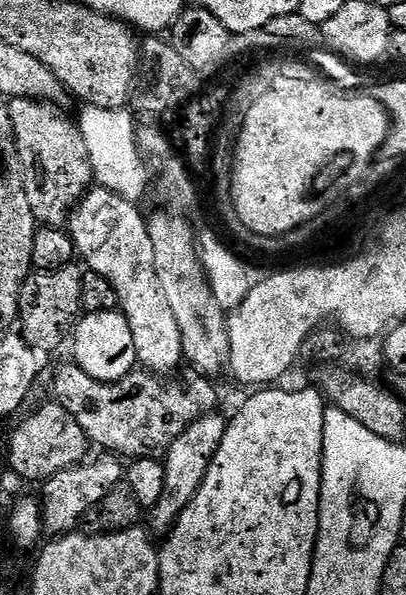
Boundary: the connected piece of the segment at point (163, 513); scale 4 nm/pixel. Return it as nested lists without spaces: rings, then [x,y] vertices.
[[[222,413],[206,415],[193,425],[189,425],[189,429],[185,429],[185,433],[181,433],[181,437],[173,441],[173,445],[163,459],[165,493],[161,493],[161,501],[157,501],[157,505],[149,511],[151,515],[149,527],[152,532],[170,532],[181,517],[181,513],[189,505],[189,501],[197,497],[197,489],[201,489],[201,481],[205,481],[205,473],[209,469],[212,457],[217,453],[221,437],[225,437],[228,422],[226,414],[224,416]]]

